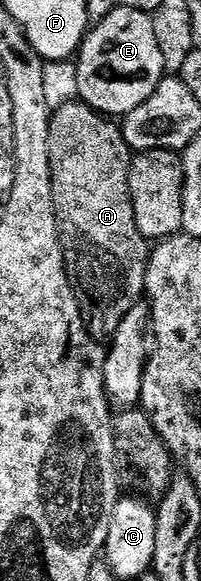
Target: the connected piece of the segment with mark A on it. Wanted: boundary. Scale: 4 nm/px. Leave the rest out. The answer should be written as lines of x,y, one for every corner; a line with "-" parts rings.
75,99
55,108
50,115
50,166
56,223
64,251
66,274
74,288
86,330
93,341
113,341
124,315
143,300
146,291
146,268
150,262
151,242
140,235
130,198
130,162
132,150
121,128
111,118
97,113
91,105

